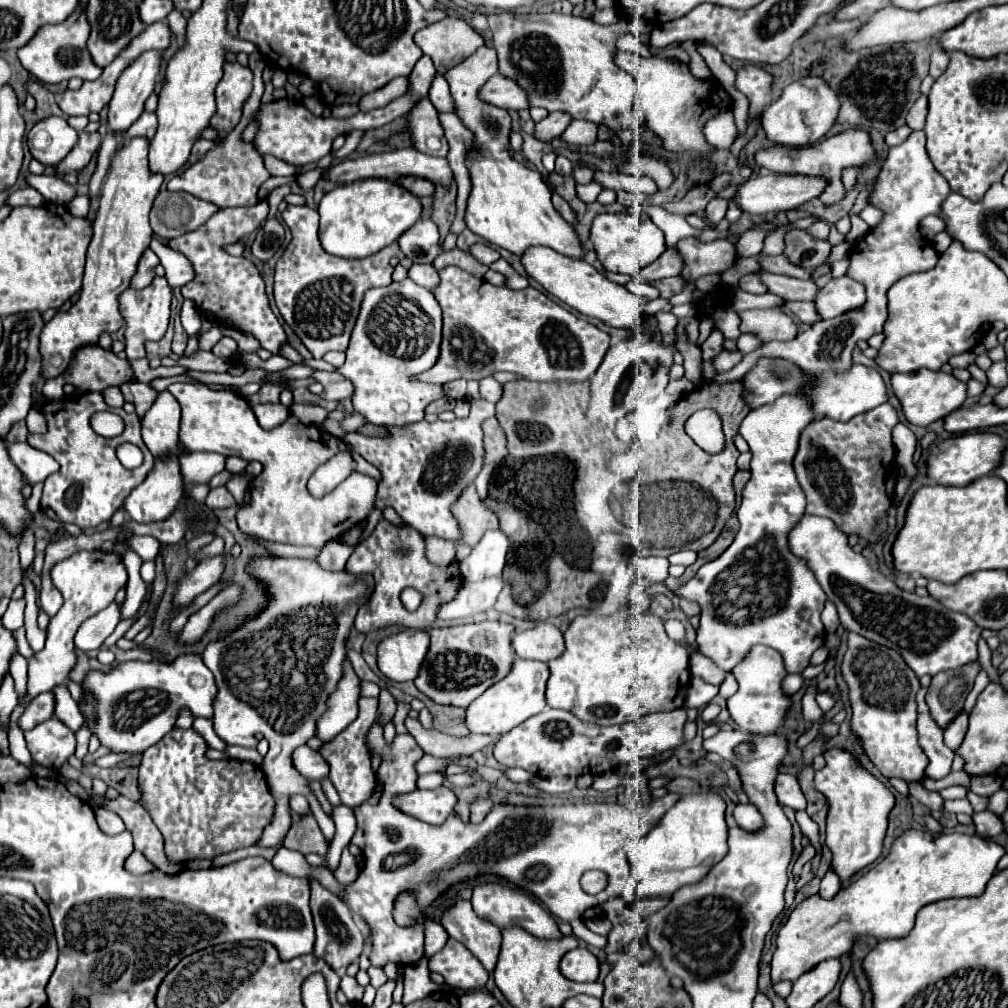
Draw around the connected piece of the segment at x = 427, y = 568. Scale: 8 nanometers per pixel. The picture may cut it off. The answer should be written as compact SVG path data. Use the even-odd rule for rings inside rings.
M384 518L378 522L378 526L372 530L372 534L356 546L356 550L352 552L352 556L346 562L346 570L350 570L350 574L354 574L354 576L372 574L372 578L374 578L374 590L372 590L368 602L362 606L362 610L358 610L356 620L354 620L354 628L362 634L368 634L372 630L378 630L378 628L384 628L390 624L404 624L404 626L416 628L418 620L420 620L420 628L426 628L436 620L436 608L444 600L450 600L456 594L456 590L460 588L460 572L458 572L456 564L450 564L446 568L430 564L424 556L422 534L418 534L418 530L414 530L410 526L392 526ZM408 586L412 586L424 594L424 602L420 606L420 616L414 612L412 614L406 612L400 602L400 592Z

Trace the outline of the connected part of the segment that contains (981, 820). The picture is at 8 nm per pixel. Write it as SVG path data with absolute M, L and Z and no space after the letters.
M984 810L984 812L978 812L972 816L974 820L974 828L976 828L976 834L978 836L986 836L986 838L994 838L998 834L1002 834L1002 822L1000 822L1000 816Z

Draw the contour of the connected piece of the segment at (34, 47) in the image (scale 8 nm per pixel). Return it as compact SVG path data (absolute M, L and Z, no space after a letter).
M78 4L76 12L70 14L70 18L66 18L62 24L42 26L42 30L38 30L38 34L18 50L18 60L42 84L60 84L74 76L82 80L96 80L102 74L102 68L90 62L90 52L86 50L88 36L90 24L86 22L86 8L84 4Z

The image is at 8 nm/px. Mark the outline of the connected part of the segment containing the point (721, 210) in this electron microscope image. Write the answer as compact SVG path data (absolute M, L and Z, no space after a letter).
M722 198L710 200L710 204L706 206L706 218L708 218L708 222L718 224L718 222L724 218L726 208L728 208L728 202L726 202L726 200L722 200Z

